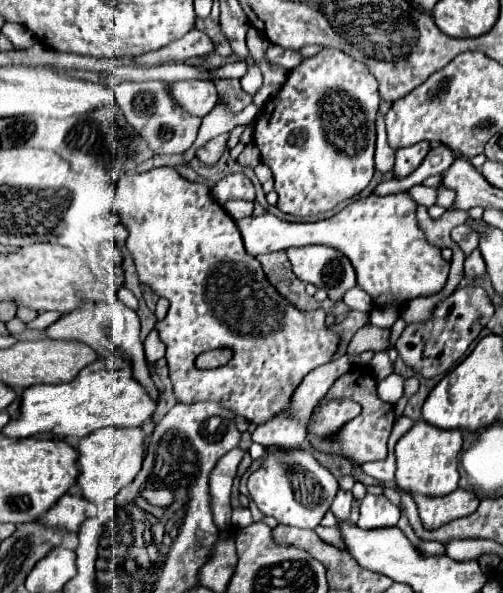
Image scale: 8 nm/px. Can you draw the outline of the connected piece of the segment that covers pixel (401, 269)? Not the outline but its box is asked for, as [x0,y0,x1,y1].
[237,192,449,308]

